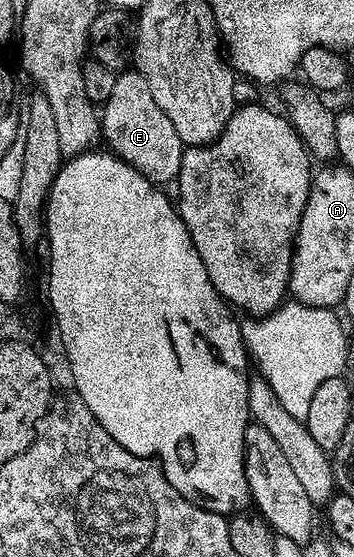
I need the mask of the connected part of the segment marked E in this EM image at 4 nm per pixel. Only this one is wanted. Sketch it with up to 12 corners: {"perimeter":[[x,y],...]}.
{"perimeter":[[140,72],[103,103],[107,148],[164,187],[185,143]]}

